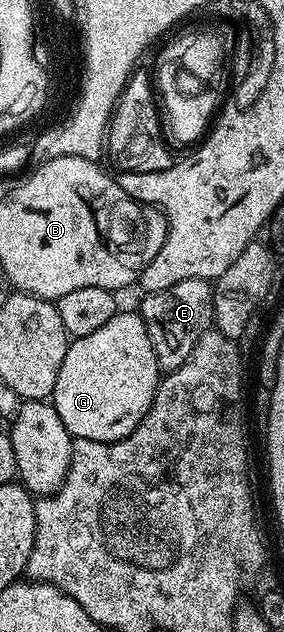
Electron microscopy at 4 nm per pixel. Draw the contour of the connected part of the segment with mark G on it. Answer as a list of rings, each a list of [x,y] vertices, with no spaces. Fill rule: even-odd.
[[[120,310],[109,317],[101,329],[93,329],[93,333],[68,342],[65,361],[61,361],[61,373],[57,373],[57,385],[50,402],[54,403],[57,417],[61,417],[65,429],[75,439],[112,443],[133,433],[145,413],[149,413],[160,378],[157,353],[153,353],[153,341],[149,341],[145,321],[134,310]]]

